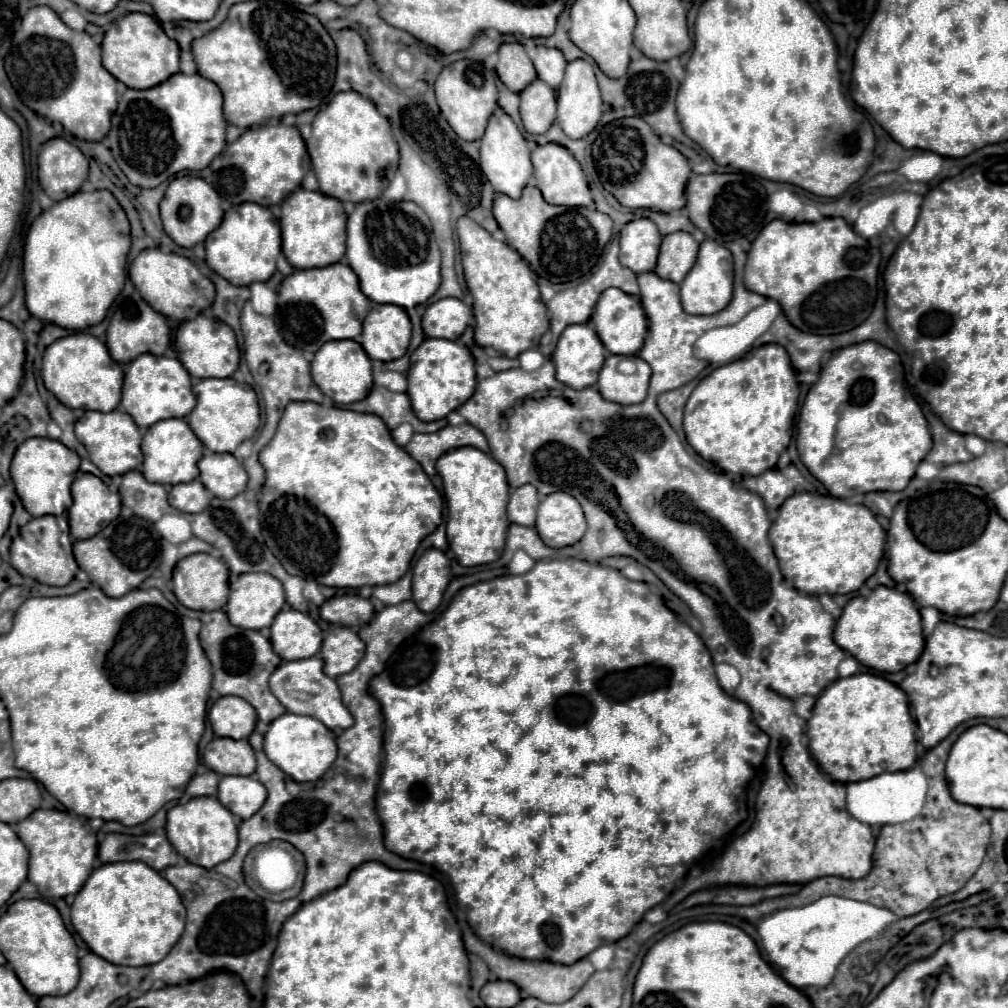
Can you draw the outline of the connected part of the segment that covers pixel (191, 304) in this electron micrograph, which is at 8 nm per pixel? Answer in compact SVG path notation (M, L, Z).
M144 249L128 269L128 275L140 295L150 303L150 307L166 317L186 321L200 315L214 301L214 285L204 277L198 267L176 253L162 253L160 249Z

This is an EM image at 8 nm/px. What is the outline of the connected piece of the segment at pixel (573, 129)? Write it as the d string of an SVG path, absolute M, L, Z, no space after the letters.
M574 59L566 65L566 73L562 79L562 85L558 89L558 119L556 123L562 127L562 131L572 137L572 139L582 139L586 137L600 121L602 117L602 99L600 99L600 89L598 81L594 75L594 69L588 61L584 59Z

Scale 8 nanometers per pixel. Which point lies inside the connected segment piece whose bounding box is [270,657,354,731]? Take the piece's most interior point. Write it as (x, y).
(302, 687)

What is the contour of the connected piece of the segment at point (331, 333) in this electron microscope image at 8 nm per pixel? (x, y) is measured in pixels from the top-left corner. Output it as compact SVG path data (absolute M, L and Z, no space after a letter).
M334 263L320 269L294 271L278 291L276 323L292 347L316 353L324 343L334 339L354 339L362 333L362 321L368 313L370 299L362 293L356 273L346 263Z

